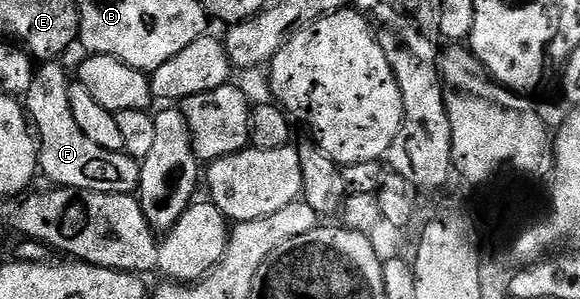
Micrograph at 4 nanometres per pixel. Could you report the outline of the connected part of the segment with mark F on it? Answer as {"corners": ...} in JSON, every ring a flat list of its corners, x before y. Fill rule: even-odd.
{"corners":[[46,61,34,72,32,85,24,96,24,110,36,132,38,145,38,166,41,174,51,179,51,184,58,187,75,187,81,191,92,193,112,193,113,195,134,195,140,185,140,173,142,164,139,160,126,154,125,151,113,151,112,149,100,149,93,141,84,137,80,125,76,125,76,117,72,117,72,103,70,101,71,76,66,76,66,71,61,67,61,62]]}

